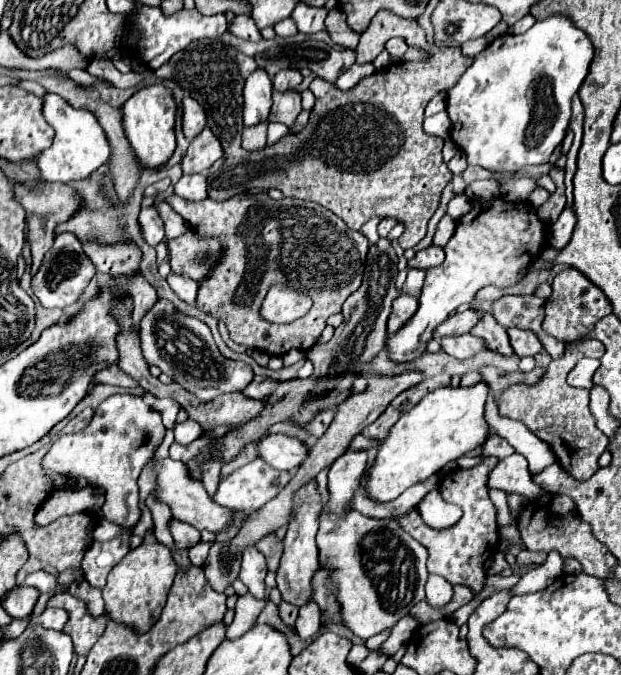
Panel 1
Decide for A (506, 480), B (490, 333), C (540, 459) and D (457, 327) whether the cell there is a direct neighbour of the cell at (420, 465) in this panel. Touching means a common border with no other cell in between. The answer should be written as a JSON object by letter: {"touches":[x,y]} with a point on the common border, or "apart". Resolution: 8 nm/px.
{"A":"apart","B":"apart","C":{"touches":[484,414]},"D":"apart"}

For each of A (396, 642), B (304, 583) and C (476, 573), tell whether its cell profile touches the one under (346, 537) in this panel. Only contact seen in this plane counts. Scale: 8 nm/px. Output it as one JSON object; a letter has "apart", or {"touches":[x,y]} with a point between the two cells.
{"A":{"touches":[400,619]},"B":{"touches":[315,538]},"C":{"touches":[417,541]}}

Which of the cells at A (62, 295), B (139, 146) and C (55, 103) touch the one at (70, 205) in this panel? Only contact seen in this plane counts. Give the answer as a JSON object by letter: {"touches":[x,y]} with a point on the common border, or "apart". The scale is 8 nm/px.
{"A":{"touches":[44,255]},"B":"apart","C":{"touches":[56,181]}}

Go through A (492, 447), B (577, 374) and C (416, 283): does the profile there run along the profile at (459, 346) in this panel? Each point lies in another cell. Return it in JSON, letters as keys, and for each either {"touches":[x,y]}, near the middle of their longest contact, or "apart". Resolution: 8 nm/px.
{"A":"apart","B":"apart","C":"apart"}

